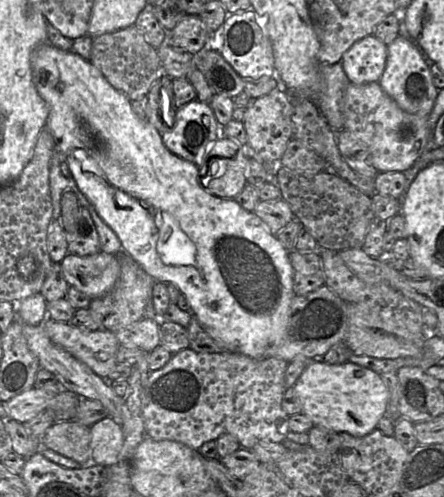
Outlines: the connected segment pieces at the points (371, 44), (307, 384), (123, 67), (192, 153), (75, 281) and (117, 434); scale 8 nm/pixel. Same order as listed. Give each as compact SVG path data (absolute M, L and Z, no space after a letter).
M374 35L356 41L343 55L341 65L349 82L378 82L386 67L388 47Z
M315 359L302 372L293 389L301 401L302 413L307 415L314 425L323 426L337 433L346 432L356 437L363 437L377 428L380 419L387 414L390 400L390 393L380 374L349 361L330 365L323 359Z
M134 26L94 37L90 62L131 102L146 97L152 85L164 75L157 49L152 47Z
M195 99L178 108L173 127L162 137L173 154L200 167L208 149L221 137L221 126L210 105Z
M100 251L90 256L67 254L61 262L67 283L92 299L111 291L120 276L120 258Z
M110 416L89 427L91 432L92 462L104 467L115 464L124 443L120 424Z

